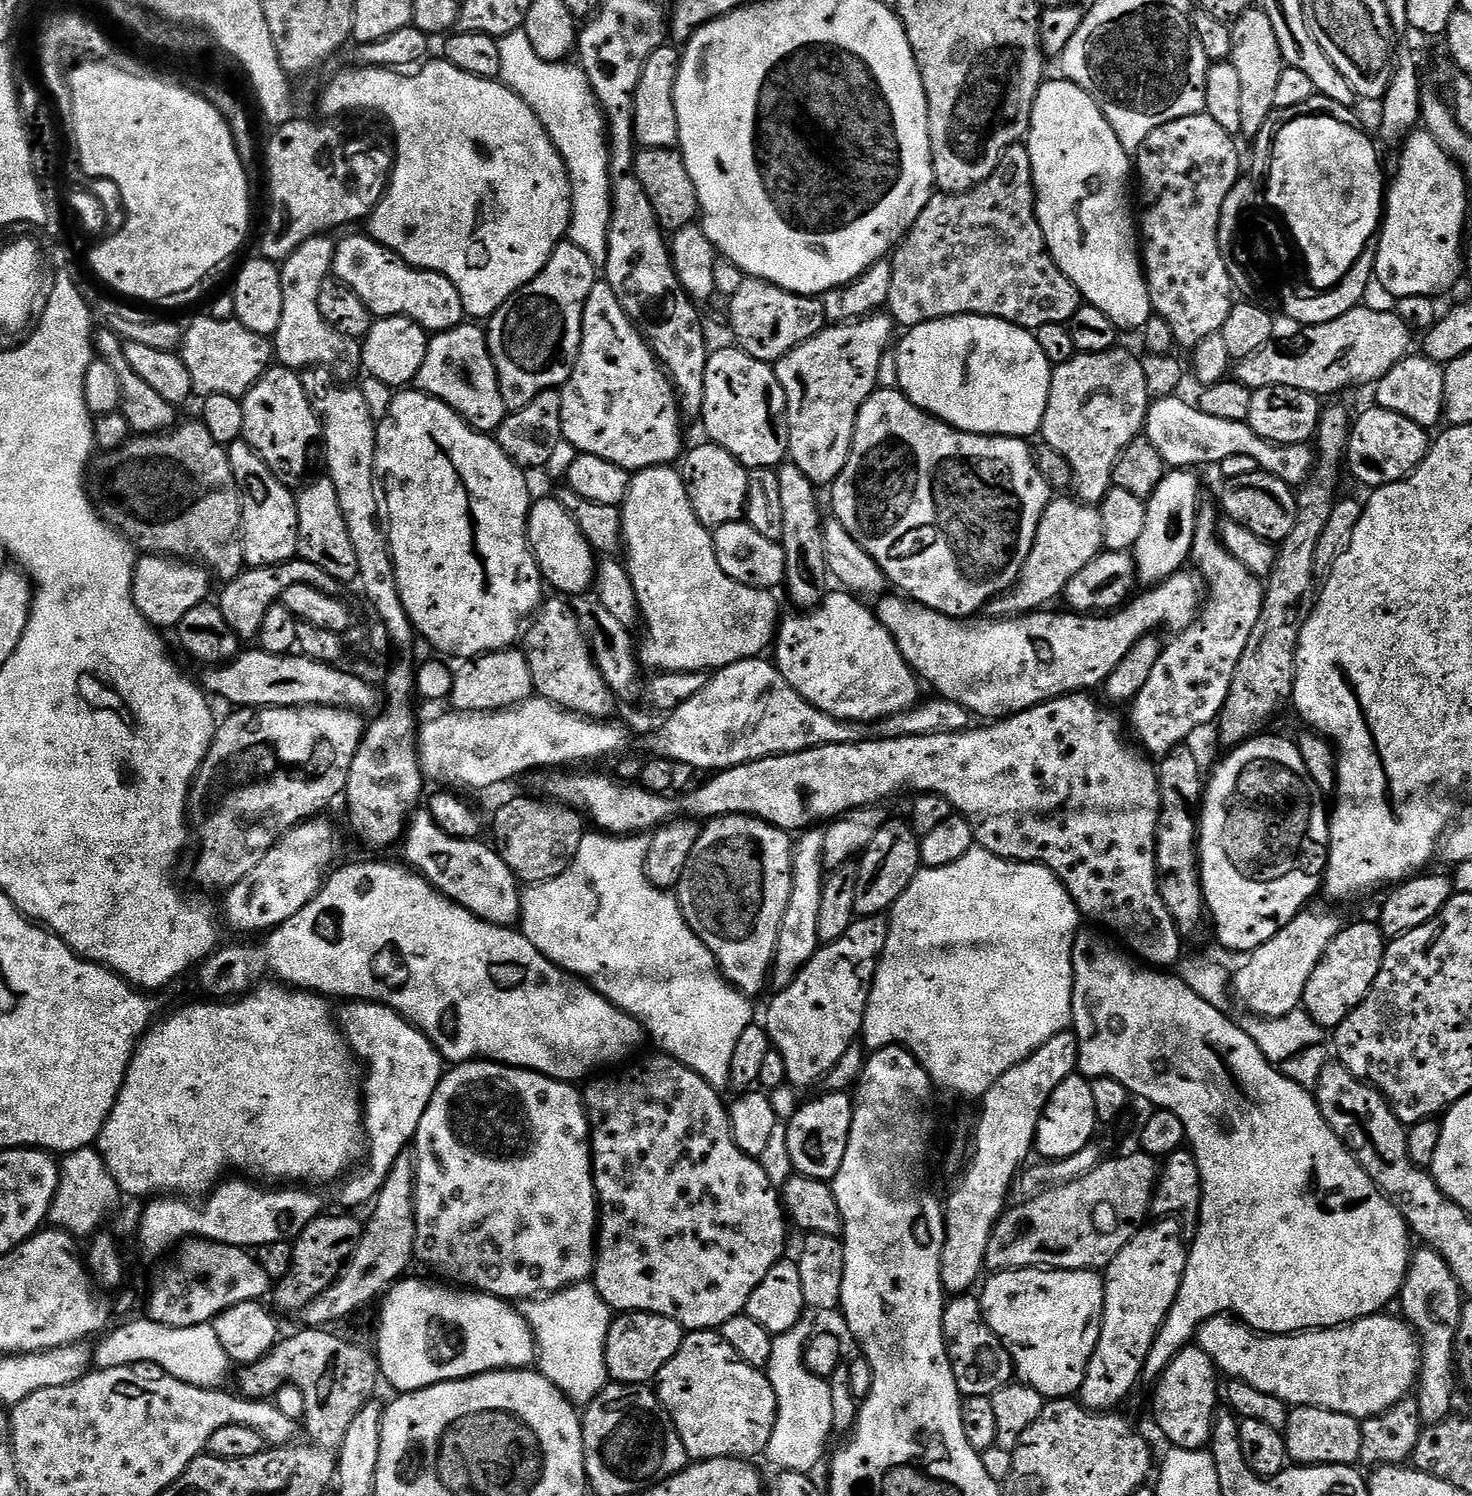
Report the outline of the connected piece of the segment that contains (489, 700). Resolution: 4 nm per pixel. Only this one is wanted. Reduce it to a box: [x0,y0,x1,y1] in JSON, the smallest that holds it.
[450,647,533,712]

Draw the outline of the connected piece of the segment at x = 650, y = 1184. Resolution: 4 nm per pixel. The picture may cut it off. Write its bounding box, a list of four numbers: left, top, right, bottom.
[582,1054,786,1330]

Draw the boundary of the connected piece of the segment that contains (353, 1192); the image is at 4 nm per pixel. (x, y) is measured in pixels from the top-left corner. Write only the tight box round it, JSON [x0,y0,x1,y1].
[338,1002,446,1210]

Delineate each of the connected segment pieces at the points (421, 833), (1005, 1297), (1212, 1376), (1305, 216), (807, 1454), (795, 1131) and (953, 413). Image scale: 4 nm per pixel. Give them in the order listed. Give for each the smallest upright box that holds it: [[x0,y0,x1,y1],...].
[[402,810,521,925],[978,1268,1104,1401],[1152,1346,1218,1449],[1264,94,1386,272],[766,1322,834,1473],[784,1091,854,1182],[894,315,1046,437]]

